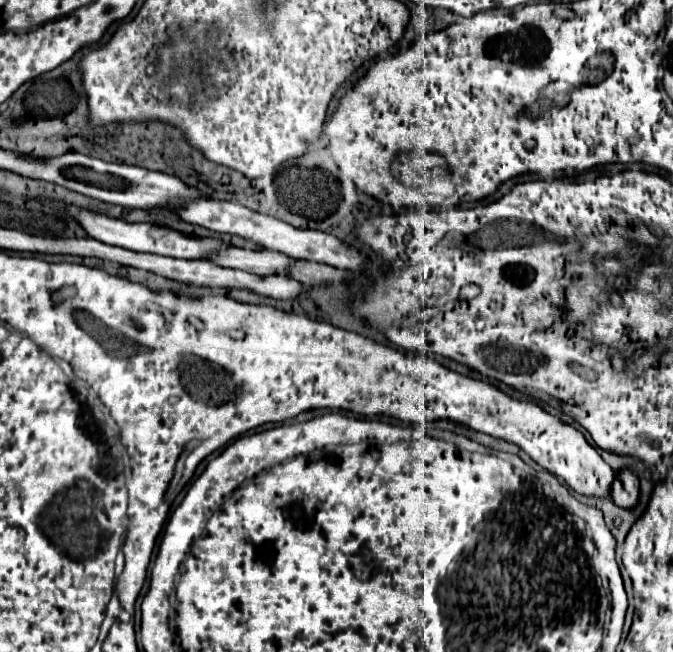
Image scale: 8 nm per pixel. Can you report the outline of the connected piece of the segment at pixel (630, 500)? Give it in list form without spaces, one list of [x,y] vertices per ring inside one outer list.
[[[622,470],[616,474],[612,486],[612,502],[620,508],[634,508],[640,498],[638,476],[632,470]]]

